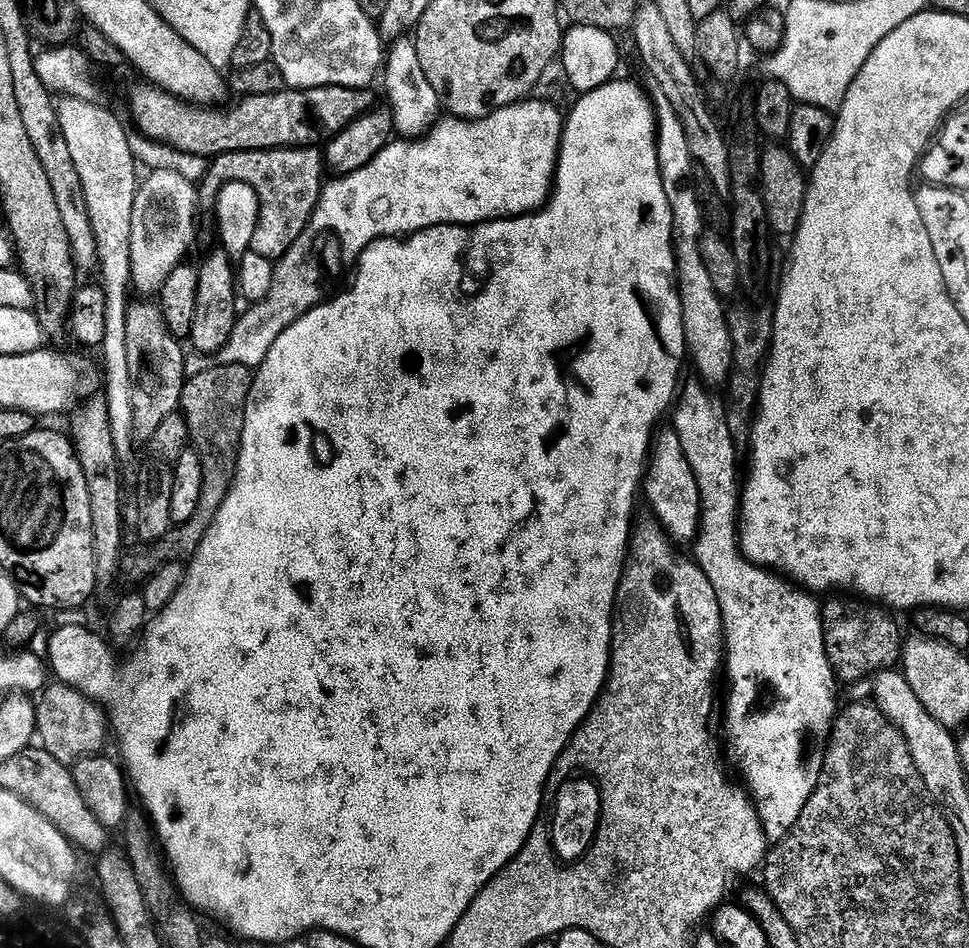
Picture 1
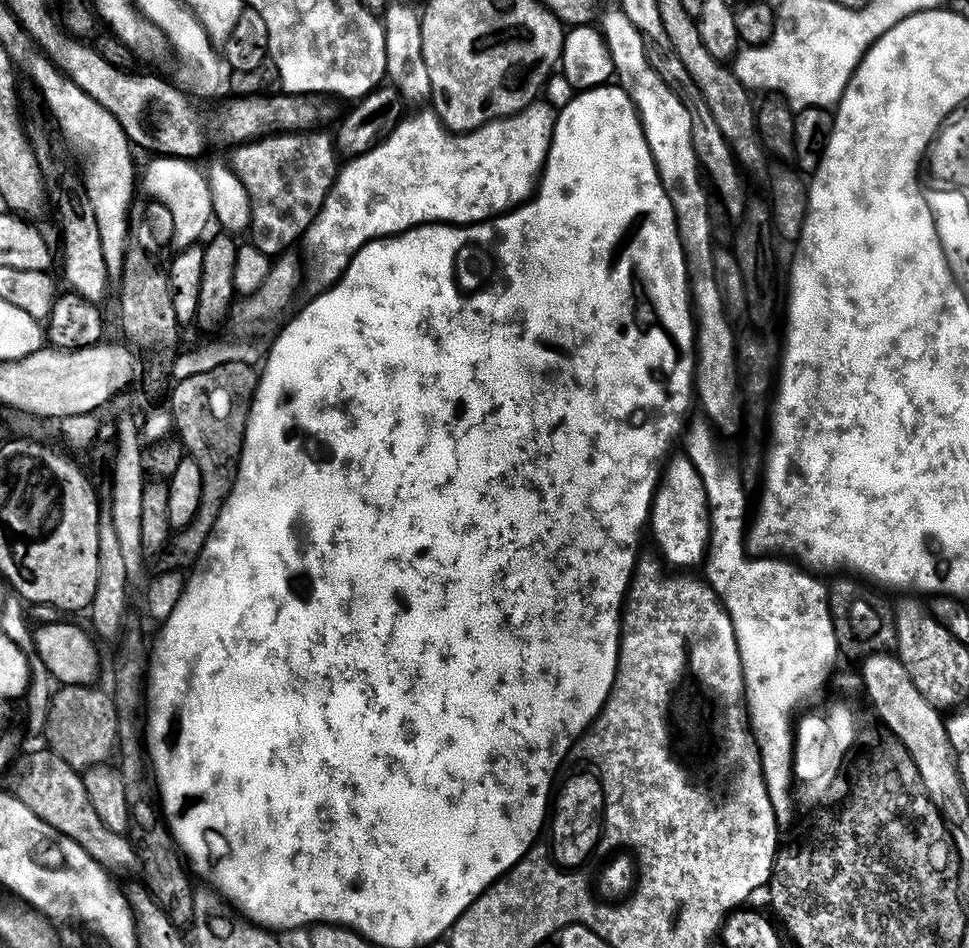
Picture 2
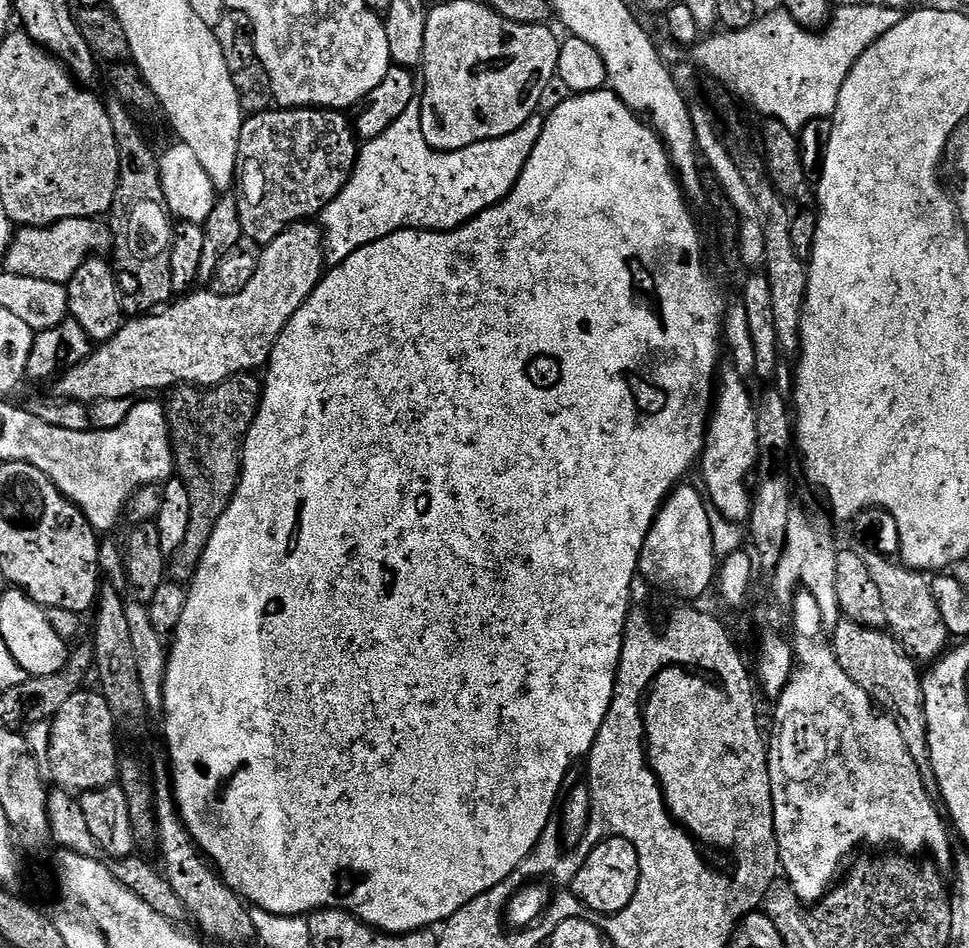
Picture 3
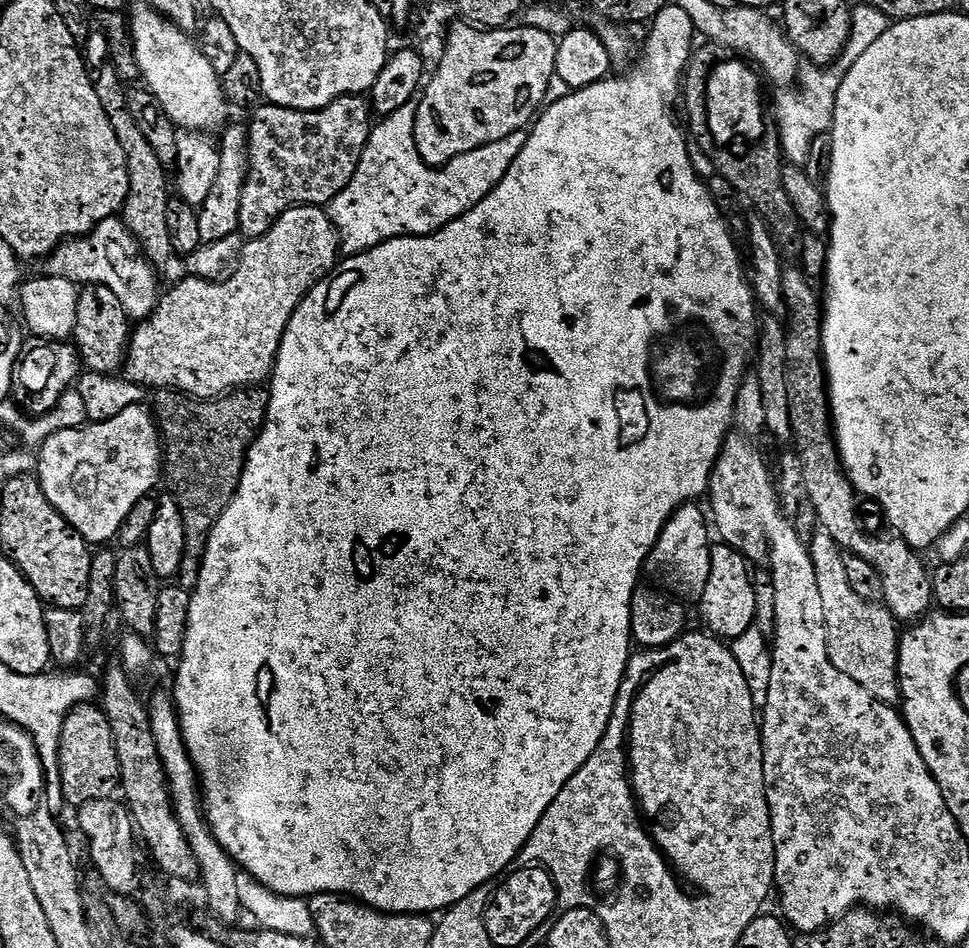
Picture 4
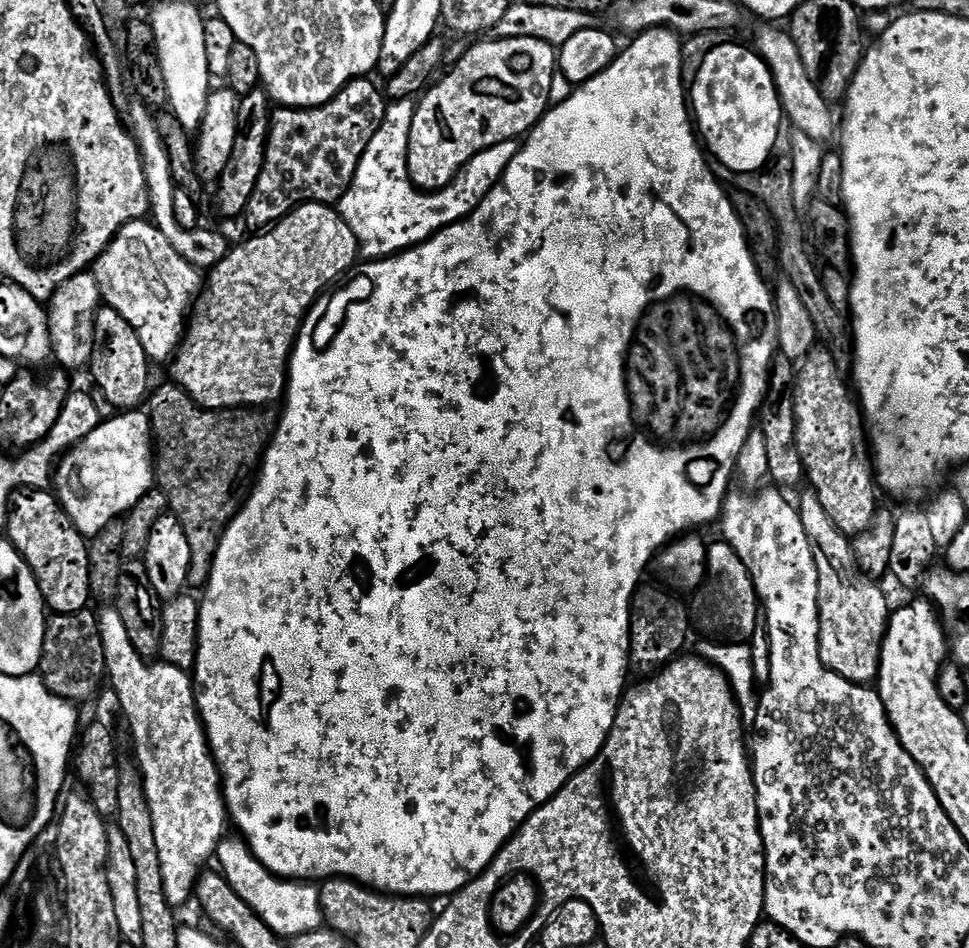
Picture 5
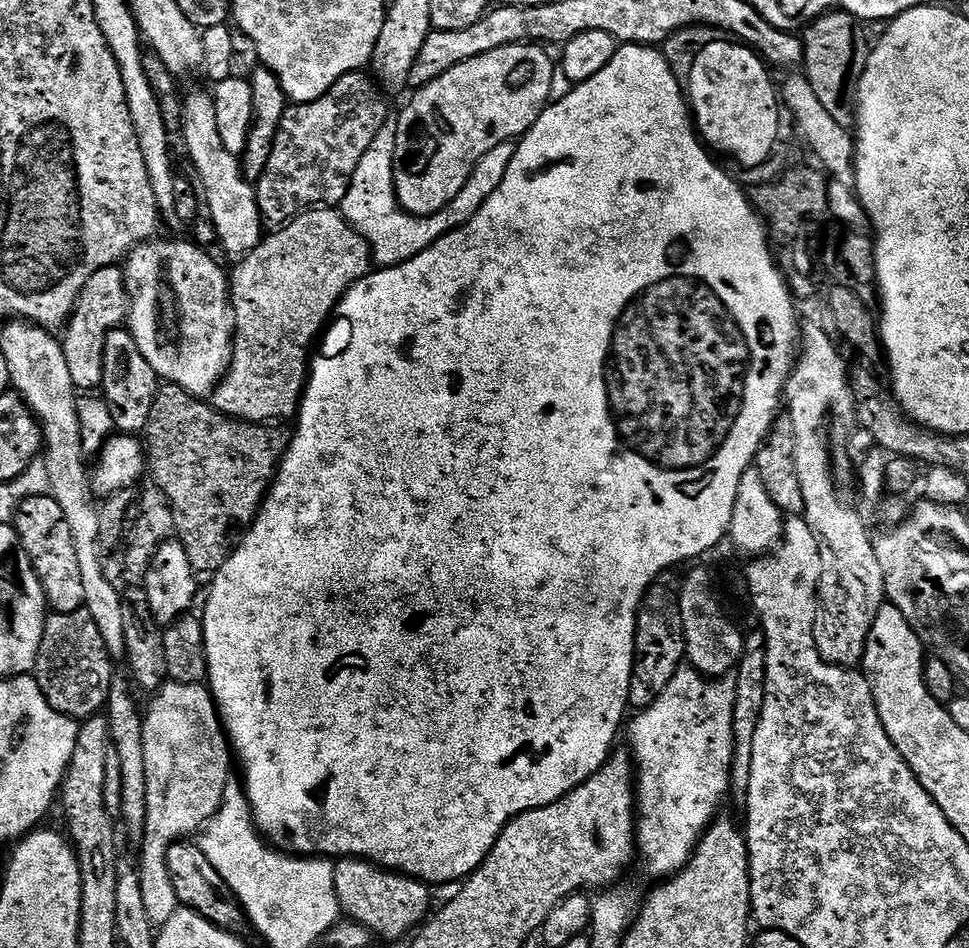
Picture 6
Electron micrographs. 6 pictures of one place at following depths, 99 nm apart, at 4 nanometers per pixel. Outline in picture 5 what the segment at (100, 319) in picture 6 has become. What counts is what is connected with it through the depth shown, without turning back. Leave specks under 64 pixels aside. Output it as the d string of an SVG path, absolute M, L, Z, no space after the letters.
M85 270L66 282L47 301L48 325L52 335L52 350L55 359L60 359L59 367L87 369L92 363L92 351L96 348L96 313L102 307L100 287L95 275Z

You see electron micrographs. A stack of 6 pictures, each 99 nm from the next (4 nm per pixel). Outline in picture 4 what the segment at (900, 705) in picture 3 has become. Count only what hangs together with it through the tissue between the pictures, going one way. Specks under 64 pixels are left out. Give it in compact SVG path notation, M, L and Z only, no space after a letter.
M816 530L810 536L810 551L814 562L814 574L818 578L818 594L822 594L822 614L826 618L826 638L830 662L846 678L854 678L866 694L870 694L877 704L901 703L900 699L900 638L898 623L880 604L871 604L869 600L858 598L846 578L844 556L822 530Z

